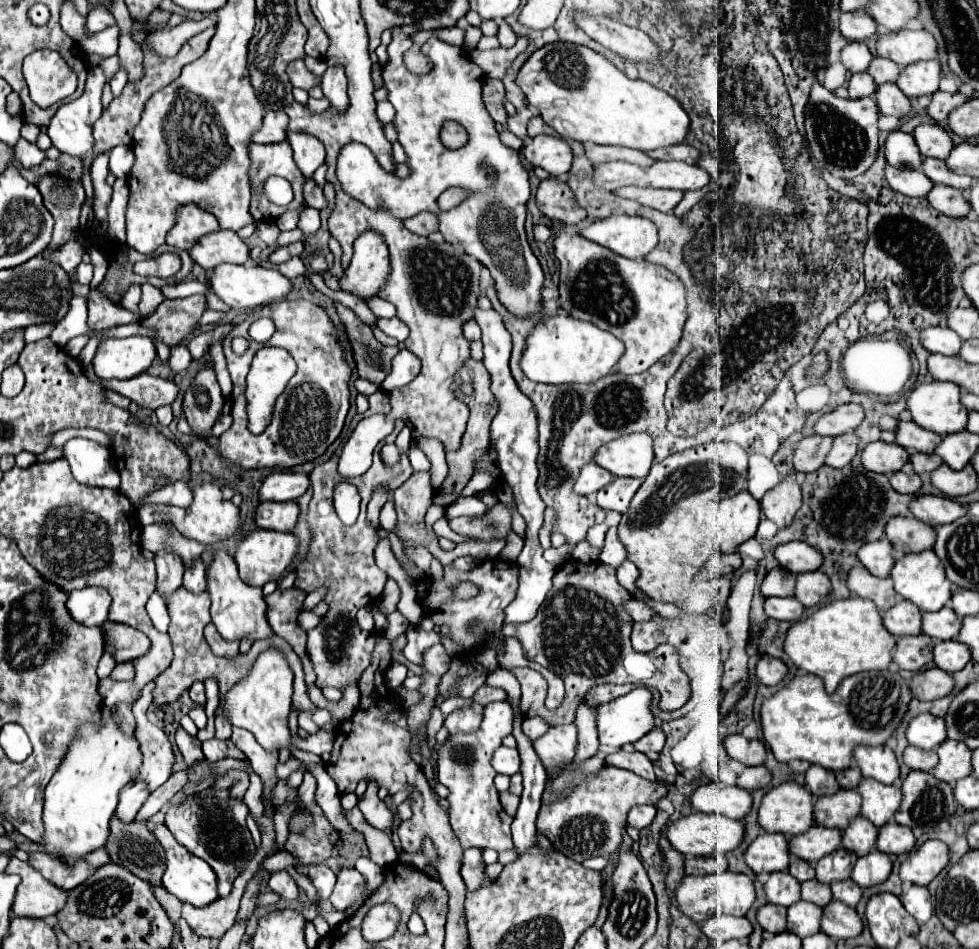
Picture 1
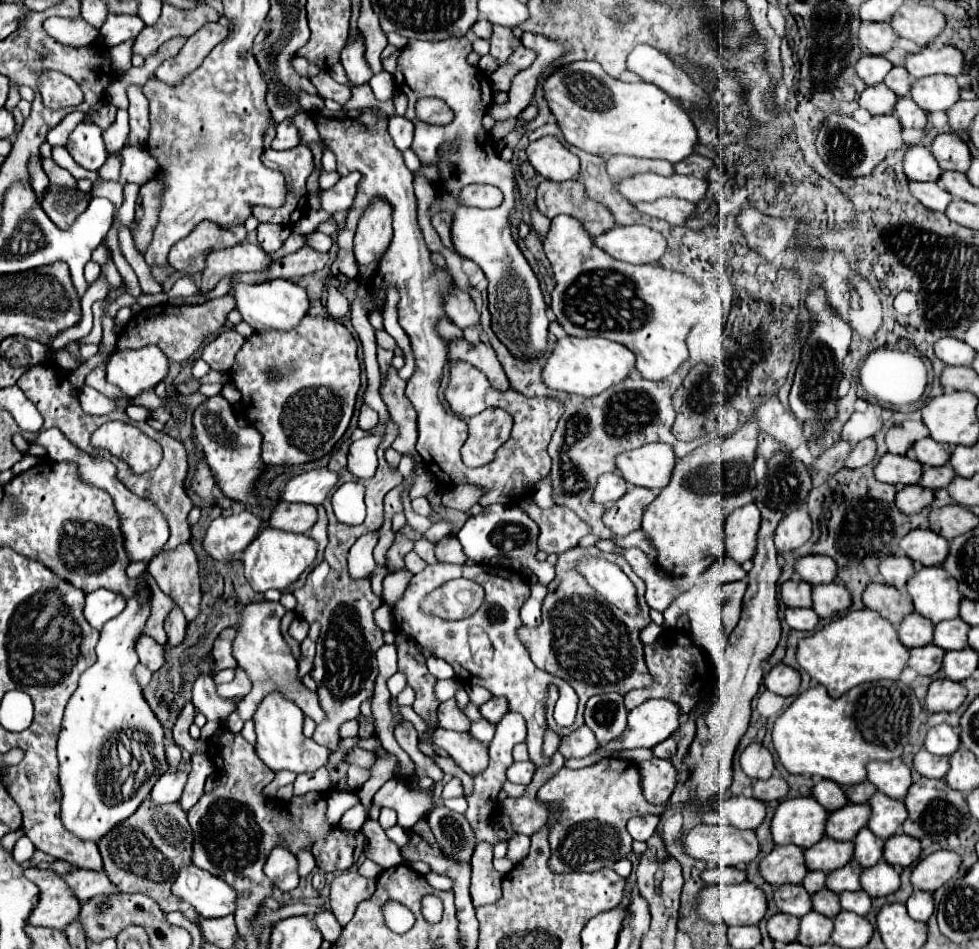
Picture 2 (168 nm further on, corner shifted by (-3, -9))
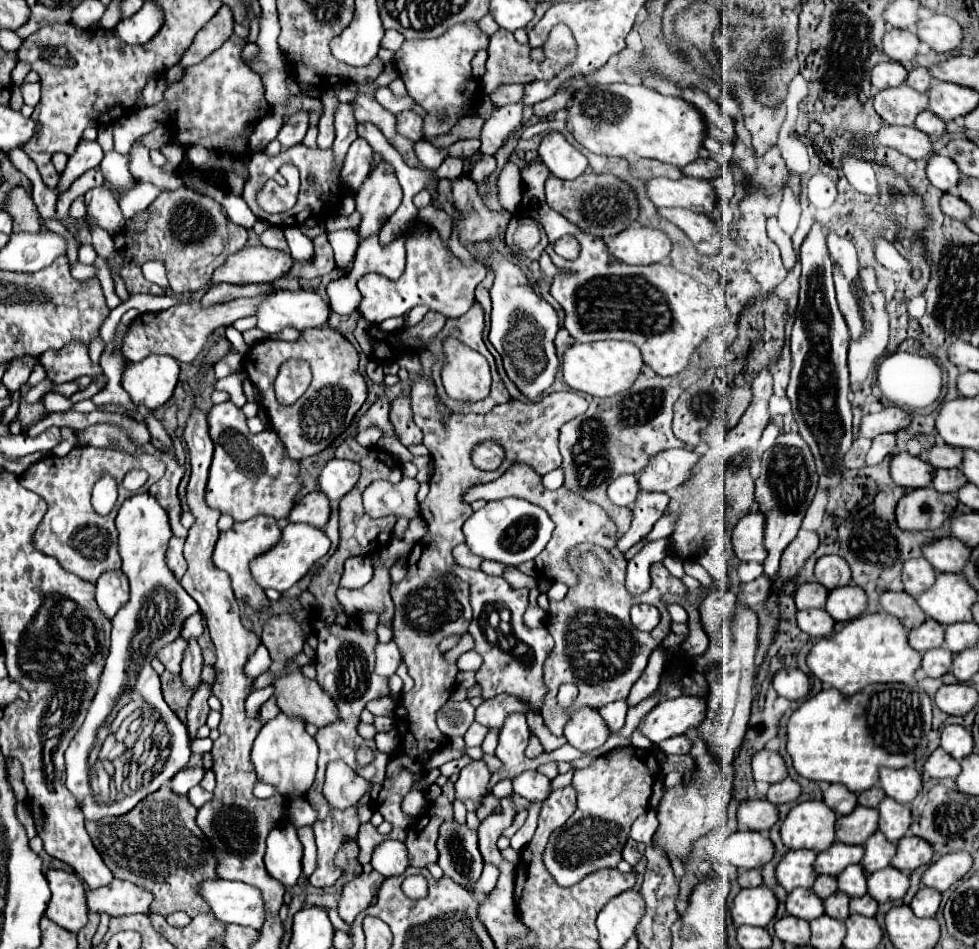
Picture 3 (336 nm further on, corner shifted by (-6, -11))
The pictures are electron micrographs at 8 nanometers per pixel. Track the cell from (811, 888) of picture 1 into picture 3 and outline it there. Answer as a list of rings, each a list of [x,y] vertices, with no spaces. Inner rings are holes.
[[[836,891],[834,895],[830,895],[828,899],[824,899],[824,907],[826,907],[826,915],[838,919],[838,921],[844,921],[848,915],[850,915],[850,909],[848,909],[848,903],[850,903],[850,897],[842,891]]]

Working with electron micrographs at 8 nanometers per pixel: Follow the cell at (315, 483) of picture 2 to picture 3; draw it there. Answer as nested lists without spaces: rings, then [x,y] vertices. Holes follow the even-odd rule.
[[[332,459],[322,469],[318,479],[320,491],[328,495],[328,499],[342,499],[358,481],[360,465],[348,459]]]

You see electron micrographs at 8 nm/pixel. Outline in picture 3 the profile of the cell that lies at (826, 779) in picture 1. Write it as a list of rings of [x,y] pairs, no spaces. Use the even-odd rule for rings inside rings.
[[[830,785],[824,791],[824,803],[836,813],[836,815],[846,815],[852,813],[854,807],[858,805],[858,795],[848,791],[844,785]]]

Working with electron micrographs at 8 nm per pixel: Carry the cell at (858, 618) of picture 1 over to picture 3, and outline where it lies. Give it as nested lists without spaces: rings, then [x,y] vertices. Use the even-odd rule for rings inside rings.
[[[864,613],[848,621],[838,633],[822,637],[808,655],[810,671],[826,685],[850,697],[870,683],[912,683],[920,667],[920,653],[908,645],[908,633],[890,613]]]

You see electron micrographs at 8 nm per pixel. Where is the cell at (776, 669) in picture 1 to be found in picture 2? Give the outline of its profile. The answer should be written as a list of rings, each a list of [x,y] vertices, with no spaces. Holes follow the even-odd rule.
[[[779,663],[775,665],[763,679],[763,685],[771,691],[771,693],[777,693],[777,695],[783,695],[783,697],[789,697],[789,695],[795,695],[797,689],[799,689],[799,671]]]

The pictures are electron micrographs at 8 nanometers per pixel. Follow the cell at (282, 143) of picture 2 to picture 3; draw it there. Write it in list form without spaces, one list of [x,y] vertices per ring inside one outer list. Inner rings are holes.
[[[302,111],[302,113],[296,113],[292,115],[284,127],[280,129],[278,133],[278,141],[284,145],[284,147],[292,147],[296,143],[300,143],[306,135],[306,129],[308,129],[308,113]]]

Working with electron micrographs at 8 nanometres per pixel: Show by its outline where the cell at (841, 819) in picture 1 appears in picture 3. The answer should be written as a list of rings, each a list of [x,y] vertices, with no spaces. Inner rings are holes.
[[[858,805],[850,815],[838,817],[836,839],[846,845],[862,845],[878,829],[878,809]]]

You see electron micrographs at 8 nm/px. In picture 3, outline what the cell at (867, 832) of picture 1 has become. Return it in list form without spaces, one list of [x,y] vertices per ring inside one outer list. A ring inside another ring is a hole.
[[[876,831],[866,843],[864,843],[864,849],[866,849],[866,855],[864,859],[860,861],[860,865],[868,871],[868,873],[874,873],[878,869],[884,869],[890,865],[892,857],[896,855],[896,845],[886,841],[886,837],[882,837],[880,831]]]

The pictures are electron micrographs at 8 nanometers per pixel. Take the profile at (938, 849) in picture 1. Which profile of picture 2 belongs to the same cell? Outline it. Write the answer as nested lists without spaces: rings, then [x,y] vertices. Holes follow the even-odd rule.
[[[935,851],[921,859],[911,873],[913,889],[935,891],[945,885],[959,869],[961,857],[955,851]]]

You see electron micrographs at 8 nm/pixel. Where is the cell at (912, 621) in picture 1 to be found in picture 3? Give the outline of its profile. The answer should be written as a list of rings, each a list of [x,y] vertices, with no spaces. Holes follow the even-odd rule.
[[[926,619],[920,627],[910,631],[908,639],[916,651],[924,653],[924,651],[936,649],[944,643],[944,627],[934,619]]]

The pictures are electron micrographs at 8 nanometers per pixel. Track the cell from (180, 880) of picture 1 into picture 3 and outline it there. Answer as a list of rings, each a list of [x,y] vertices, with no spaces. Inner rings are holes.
[[[204,881],[198,891],[210,905],[212,913],[222,923],[246,925],[252,929],[260,929],[264,921],[264,905],[258,889],[238,881]]]

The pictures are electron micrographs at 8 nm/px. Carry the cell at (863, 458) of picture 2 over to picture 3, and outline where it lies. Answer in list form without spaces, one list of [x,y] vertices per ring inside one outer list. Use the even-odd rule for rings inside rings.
[[[884,433],[872,439],[872,447],[866,455],[866,465],[878,465],[886,455],[892,453],[896,445],[896,433]]]

